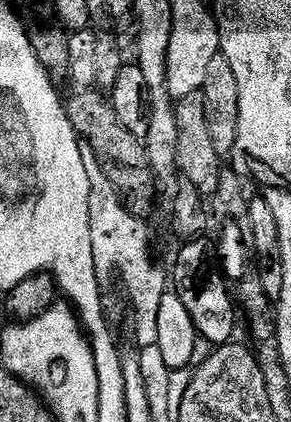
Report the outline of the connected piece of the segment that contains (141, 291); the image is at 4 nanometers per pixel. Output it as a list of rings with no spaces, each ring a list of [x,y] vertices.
[[[84,141],[79,145],[79,153],[83,156],[83,165],[87,169],[87,181],[91,181],[91,201],[89,216],[91,217],[91,253],[95,253],[95,269],[103,281],[117,278],[125,295],[129,298],[129,315],[133,318],[133,339],[138,348],[155,347],[159,341],[159,304],[167,294],[167,275],[157,268],[153,260],[153,239],[145,228],[146,220],[139,215],[133,215],[125,208],[125,202],[119,193],[107,181],[99,161],[95,161],[95,152],[91,145]]]

